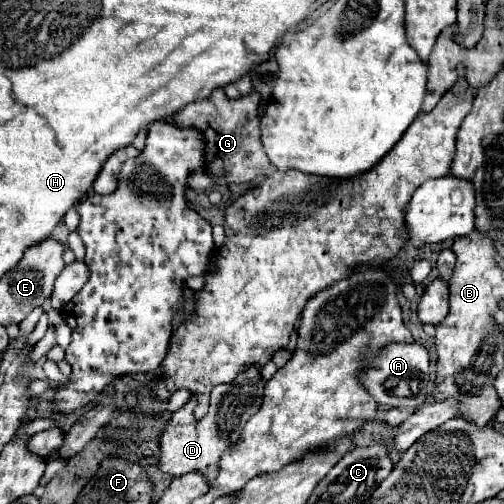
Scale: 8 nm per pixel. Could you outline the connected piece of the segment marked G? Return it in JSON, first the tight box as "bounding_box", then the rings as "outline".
{"bounding_box":[173,88,271,184],"outline":[[[219,88],[211,94],[207,100],[193,102],[179,110],[173,118],[173,126],[177,128],[195,128],[203,134],[205,142],[205,172],[217,180],[225,178],[233,184],[251,182],[259,176],[265,176],[271,170],[271,164],[267,162],[267,154],[259,142],[259,102],[261,96],[253,90],[251,94],[231,100],[225,96],[225,92]]]}

